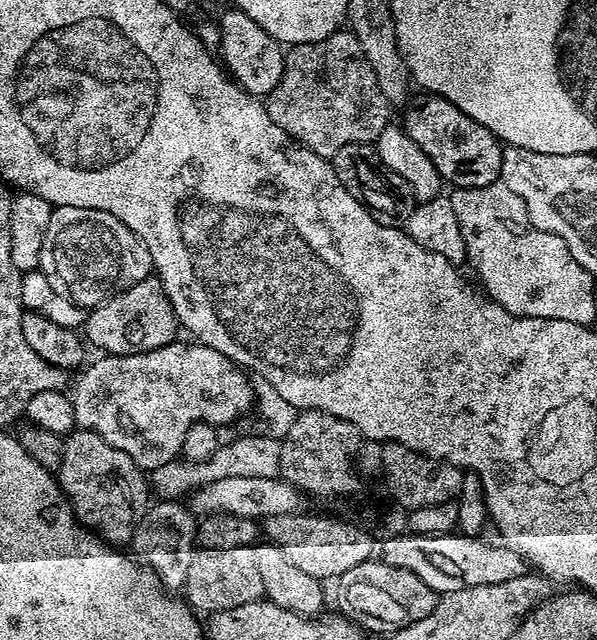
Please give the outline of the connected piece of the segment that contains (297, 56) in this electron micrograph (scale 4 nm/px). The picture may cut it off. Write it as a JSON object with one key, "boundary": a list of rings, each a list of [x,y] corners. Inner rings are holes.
{"boundary":[[[337,31],[314,43],[291,46],[284,55],[282,79],[278,79],[278,87],[268,93],[266,108],[270,119],[278,123],[295,144],[329,159],[347,145],[374,143],[390,124],[386,95],[382,95],[382,87],[378,87],[378,79],[374,79],[374,71],[370,71],[370,63],[366,63],[366,55],[362,55],[362,46],[351,31]]]}

